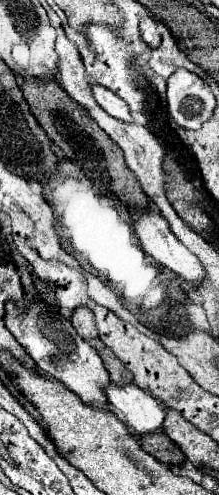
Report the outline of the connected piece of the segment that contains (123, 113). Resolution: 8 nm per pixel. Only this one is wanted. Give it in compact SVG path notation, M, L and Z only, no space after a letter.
M94 85L92 87L92 93L96 97L96 103L108 113L112 115L114 119L122 119L124 123L132 121L132 115L130 115L130 109L128 105L124 103L124 99L120 99L116 93L108 91L106 87L100 87L100 85Z

